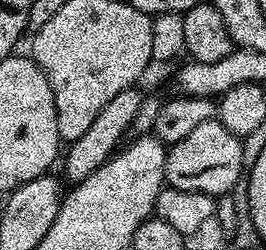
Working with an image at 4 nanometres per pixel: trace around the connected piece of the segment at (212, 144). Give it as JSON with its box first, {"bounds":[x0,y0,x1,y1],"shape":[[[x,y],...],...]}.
{"bounds":[165,120,244,199],"shape":[[[218,120],[200,123],[200,127],[195,127],[180,143],[169,146],[165,184],[180,191],[200,191],[215,199],[229,194],[234,184],[244,177],[242,145],[243,138],[232,135]]]}

